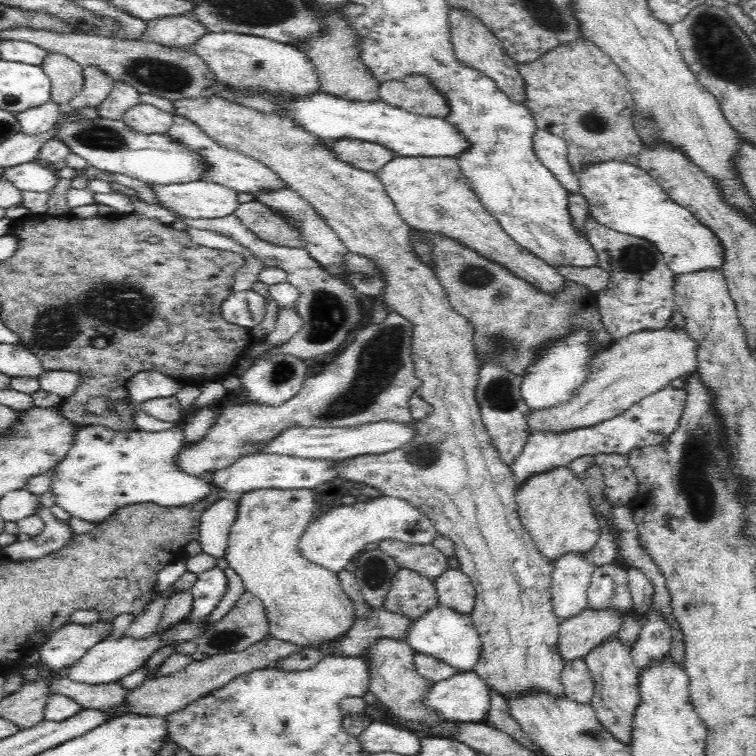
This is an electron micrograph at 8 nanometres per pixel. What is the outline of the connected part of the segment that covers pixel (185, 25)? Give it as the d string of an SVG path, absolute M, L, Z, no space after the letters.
M172 15L156 17L147 20L147 32L149 40L167 47L185 48L194 44L208 30L203 24L191 17L184 15Z

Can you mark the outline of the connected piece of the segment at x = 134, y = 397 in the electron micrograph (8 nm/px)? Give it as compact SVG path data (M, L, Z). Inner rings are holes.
M149 370L137 372L125 385L131 402L138 405L151 398L175 396L186 383L160 371Z

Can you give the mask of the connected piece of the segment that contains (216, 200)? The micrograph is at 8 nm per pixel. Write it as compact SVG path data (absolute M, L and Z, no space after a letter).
M214 181L151 184L151 189L162 207L186 218L224 218L238 208L238 192Z

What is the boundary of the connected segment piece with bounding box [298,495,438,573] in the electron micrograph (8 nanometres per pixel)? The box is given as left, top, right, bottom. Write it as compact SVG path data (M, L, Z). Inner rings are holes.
M381 495L368 502L356 501L350 506L342 504L328 512L318 513L304 531L298 547L304 559L337 573L344 570L350 559L364 550L367 544L388 539L411 544L430 544L437 533L432 520L420 509L410 506L406 500Z

